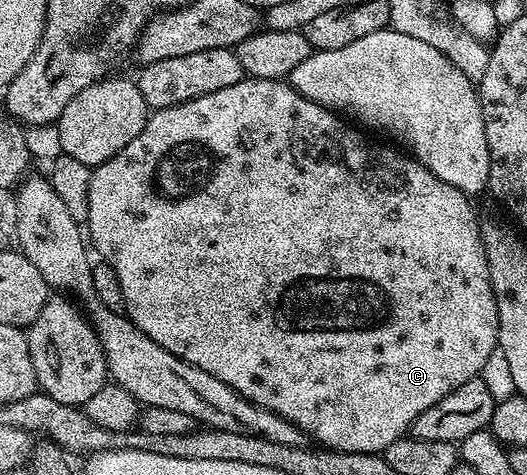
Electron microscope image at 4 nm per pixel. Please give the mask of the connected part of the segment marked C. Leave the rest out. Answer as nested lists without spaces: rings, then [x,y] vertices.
[[[245,77],[237,85],[229,85],[229,89],[217,89],[217,93],[205,93],[205,97],[197,97],[193,101],[185,101],[181,105],[166,107],[160,111],[151,111],[147,117],[146,125],[109,161],[100,163],[91,172],[89,181],[89,217],[85,224],[89,232],[89,239],[95,242],[99,250],[98,258],[110,265],[113,273],[117,273],[117,281],[121,281],[121,293],[123,294],[123,306],[125,314],[141,333],[148,335],[161,349],[173,353],[181,361],[189,365],[197,365],[197,369],[205,369],[217,381],[223,381],[229,389],[233,389],[241,397],[248,399],[259,407],[277,413],[285,417],[297,429],[301,429],[304,436],[316,439],[316,444],[333,451],[348,451],[349,453],[369,453],[374,455],[382,453],[393,441],[404,438],[410,432],[413,421],[425,413],[437,401],[449,397],[453,389],[465,385],[465,381],[476,378],[482,372],[485,361],[489,361],[489,353],[497,349],[499,342],[499,318],[497,317],[497,305],[493,285],[489,277],[489,265],[483,248],[483,238],[479,232],[480,220],[475,219],[475,211],[471,208],[472,200],[463,192],[458,191],[453,185],[441,181],[441,177],[429,170],[424,163],[404,153],[402,150],[391,147],[378,147],[375,143],[363,139],[364,132],[356,129],[350,122],[344,121],[336,112],[328,111],[327,108],[309,101],[304,95],[293,90],[290,82],[278,79],[252,79]]]

